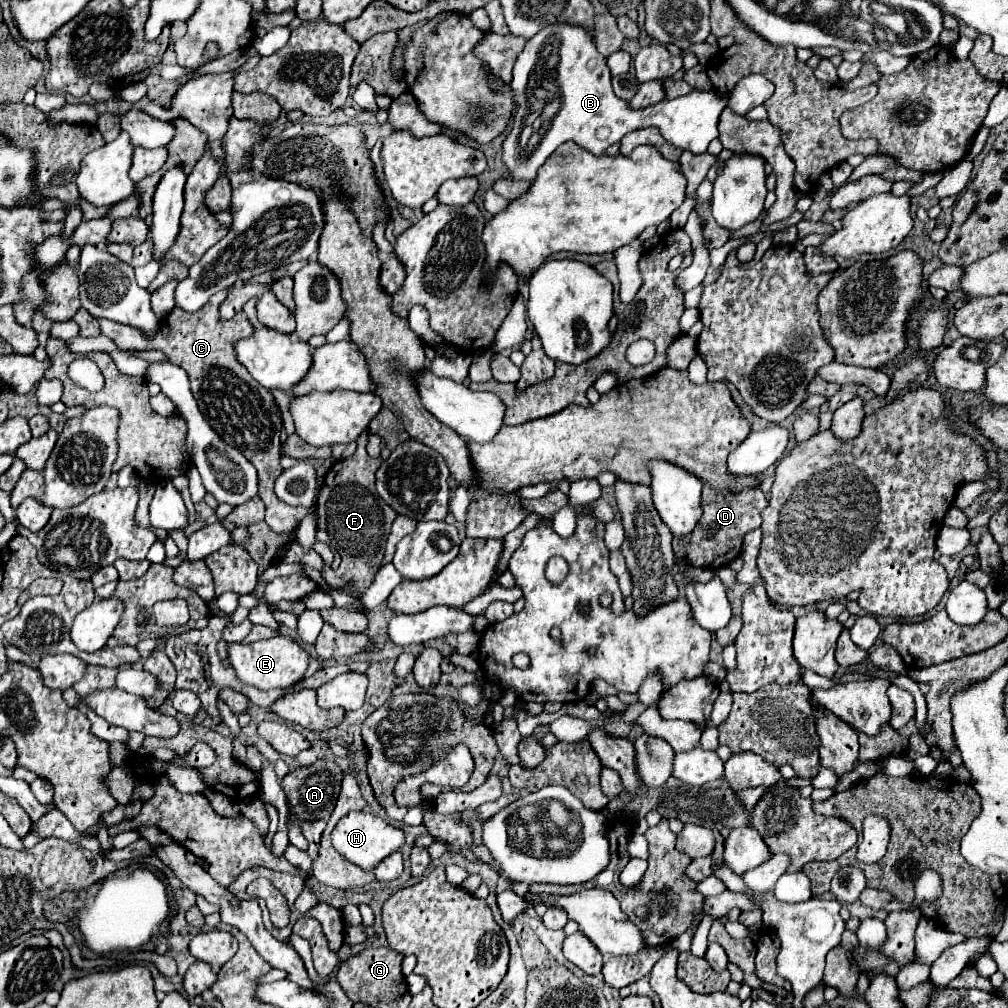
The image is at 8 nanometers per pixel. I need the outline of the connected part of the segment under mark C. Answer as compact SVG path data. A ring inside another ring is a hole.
M226 290L212 296L198 312L188 314L180 308L174 308L166 320L160 326L160 336L154 336L152 340L144 340L136 328L110 322L100 318L100 332L108 336L120 350L158 350L164 352L168 362L184 368L188 372L194 400L198 402L200 412L204 414L206 422L214 428L214 432L230 446L238 448L248 462L258 470L258 496L266 504L266 524L274 532L282 532L288 536L294 536L296 526L306 516L304 508L288 506L282 500L276 498L272 492L272 484L276 482L276 476L280 476L280 430L282 420L272 410L272 394L260 386L246 368L236 360L234 342L250 336L254 332L252 324L248 322L246 314L240 312L230 320L220 320L218 306L226 298Z

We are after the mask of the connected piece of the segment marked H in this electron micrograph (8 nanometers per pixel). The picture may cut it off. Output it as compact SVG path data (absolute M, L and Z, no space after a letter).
M366 812L346 814L344 818L340 818L336 828L332 830L332 846L348 862L360 866L362 870L374 868L376 864L380 864L380 860L384 860L384 856L390 856L392 852L400 850L402 844L404 844L404 832L400 828L394 828L388 822L384 822L382 818L378 818L374 814L366 814Z

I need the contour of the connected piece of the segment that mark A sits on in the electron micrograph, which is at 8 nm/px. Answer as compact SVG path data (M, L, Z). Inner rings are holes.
M318 760L310 766L300 766L290 770L282 778L282 790L288 796L290 802L290 824L300 826L300 822L314 822L314 820L328 820L338 794L340 794L340 782L342 782L342 770L336 762L332 760Z

